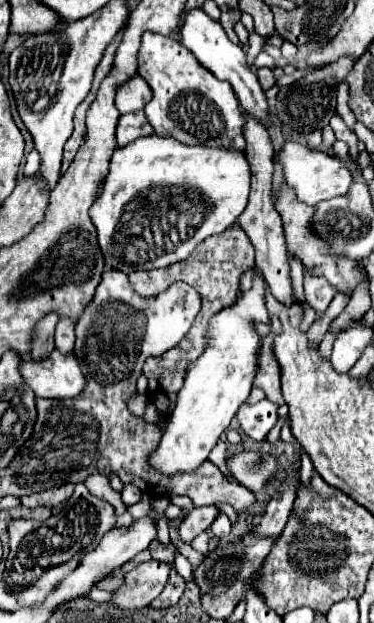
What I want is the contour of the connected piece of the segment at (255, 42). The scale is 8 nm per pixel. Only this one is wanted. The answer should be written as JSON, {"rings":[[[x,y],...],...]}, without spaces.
{"rings":[[[255,31],[249,35],[249,49],[246,53],[247,62],[252,66],[254,59],[262,51],[266,37],[258,35]]]}

